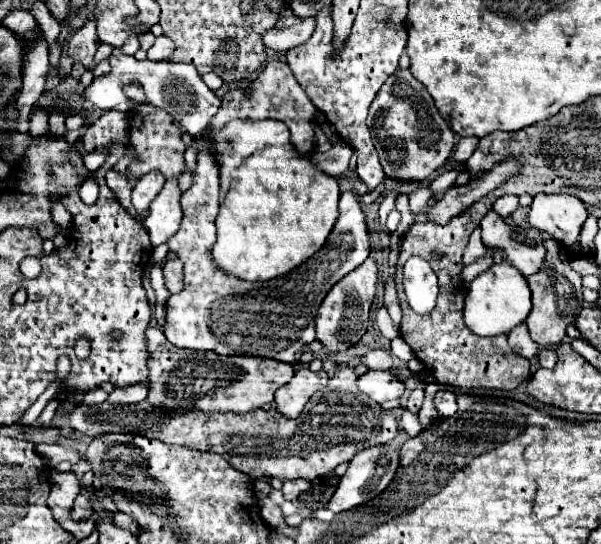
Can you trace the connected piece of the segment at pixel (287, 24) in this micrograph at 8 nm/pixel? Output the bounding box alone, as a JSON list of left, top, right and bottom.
[264,16,316,52]

